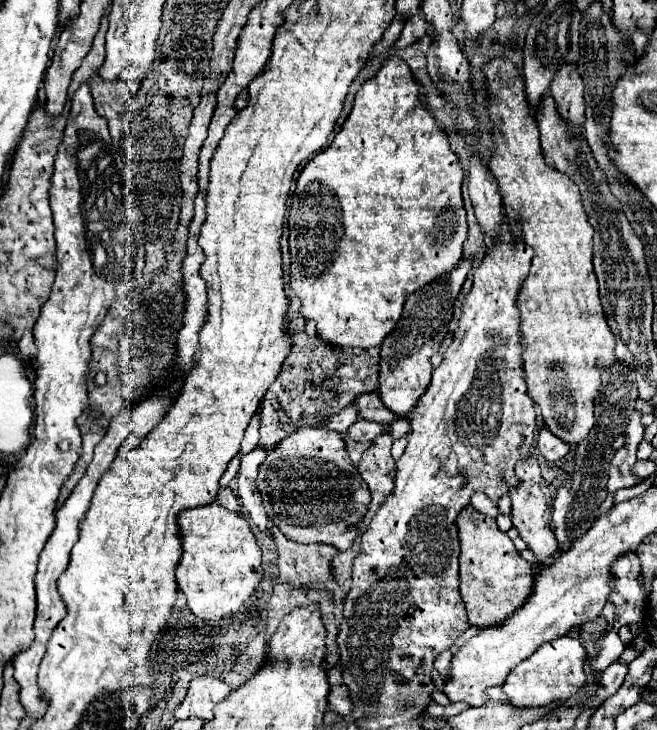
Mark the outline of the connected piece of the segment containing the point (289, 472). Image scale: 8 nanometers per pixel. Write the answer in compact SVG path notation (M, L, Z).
M302 426L270 450L256 484L272 524L300 544L320 542L346 550L358 536L346 532L362 520L370 502L368 488L348 458L342 434L320 426Z

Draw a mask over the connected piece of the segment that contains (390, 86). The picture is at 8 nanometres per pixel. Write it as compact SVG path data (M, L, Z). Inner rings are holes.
M392 56L374 78L362 84L340 132L324 152L304 166L292 194L290 288L302 302L300 316L316 324L316 336L322 342L362 350L380 346L398 324L406 296L454 270L454 264L462 260L462 244L468 234L460 194L462 178L464 170L450 150L448 136L418 100L418 86L408 64ZM310 188L326 190L312 194ZM338 218L342 226L330 226Z

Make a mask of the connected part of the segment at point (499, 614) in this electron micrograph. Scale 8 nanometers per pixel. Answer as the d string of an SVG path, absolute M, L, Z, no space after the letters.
M468 506L458 516L460 530L460 594L468 610L472 626L486 630L502 624L512 616L534 588L534 568L514 548L512 540L502 532L496 520L478 514Z

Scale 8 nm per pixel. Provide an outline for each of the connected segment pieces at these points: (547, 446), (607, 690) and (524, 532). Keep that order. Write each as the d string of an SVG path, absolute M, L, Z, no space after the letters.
M544 424L544 426L540 428L540 434L538 434L538 450L544 454L544 458L546 458L548 462L556 462L556 460L560 460L562 456L568 454L570 446L568 446L566 442L562 442L558 436L554 436L554 434L546 428L546 424Z
M616 660L610 668L606 668L606 672L602 674L602 686L604 686L604 690L602 690L602 692L598 690L598 694L592 698L592 702L590 702L586 708L596 708L596 706L600 706L610 694L614 694L614 692L618 690L618 686L622 684L626 672L628 672L628 664L626 664L626 662L620 662L620 660Z
M528 458L526 462L520 462L516 466L516 474L520 478L520 486L510 492L512 524L520 532L520 538L532 550L532 554L536 558L536 564L542 570L542 568L548 568L548 564L552 564L556 560L556 550L558 550L558 542L556 542L554 532L552 532L552 496L550 496L550 490L546 486L542 474L540 474L540 466L534 458Z

